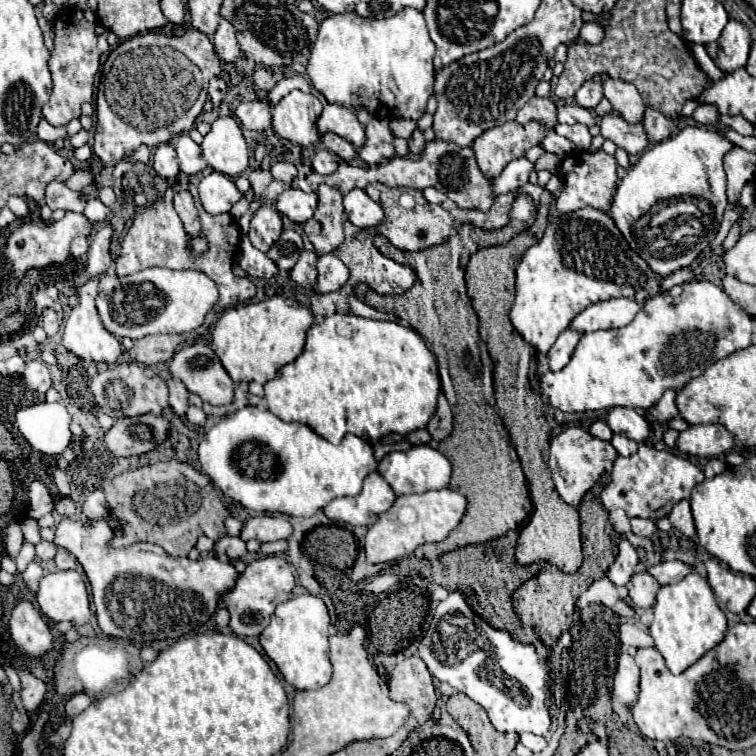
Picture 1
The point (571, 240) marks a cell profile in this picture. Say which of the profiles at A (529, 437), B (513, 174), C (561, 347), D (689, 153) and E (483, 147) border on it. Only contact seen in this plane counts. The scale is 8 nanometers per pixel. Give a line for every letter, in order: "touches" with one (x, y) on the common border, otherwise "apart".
A: touches (513, 303)
B: apart
C: touches (556, 340)
D: touches (628, 242)
E: apart

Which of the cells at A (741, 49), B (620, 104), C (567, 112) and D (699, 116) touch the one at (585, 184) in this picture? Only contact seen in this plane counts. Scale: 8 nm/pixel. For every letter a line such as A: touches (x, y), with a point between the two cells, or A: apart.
A: apart
B: apart
C: apart
D: apart

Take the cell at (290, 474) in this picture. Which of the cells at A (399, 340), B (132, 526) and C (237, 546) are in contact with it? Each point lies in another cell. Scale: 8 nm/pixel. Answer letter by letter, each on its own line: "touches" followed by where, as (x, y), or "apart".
A: touches (314, 431)
B: touches (212, 482)
C: apart

